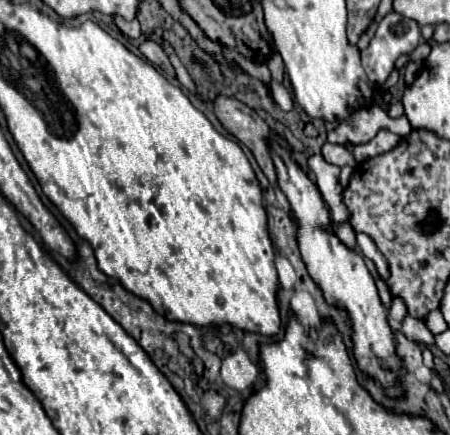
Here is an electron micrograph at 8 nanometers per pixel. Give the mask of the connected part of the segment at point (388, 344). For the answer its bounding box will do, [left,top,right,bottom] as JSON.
[271,143,401,397]

